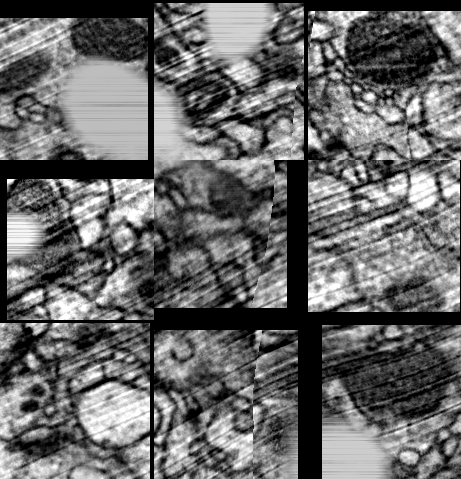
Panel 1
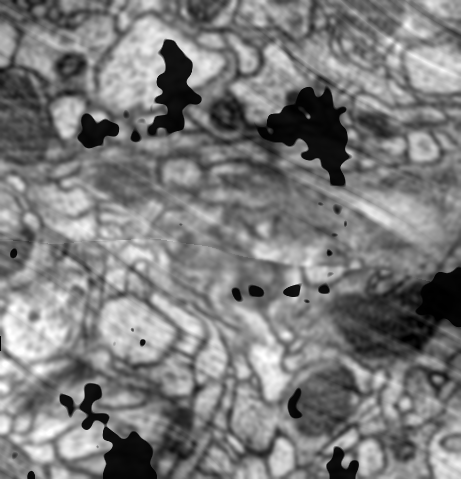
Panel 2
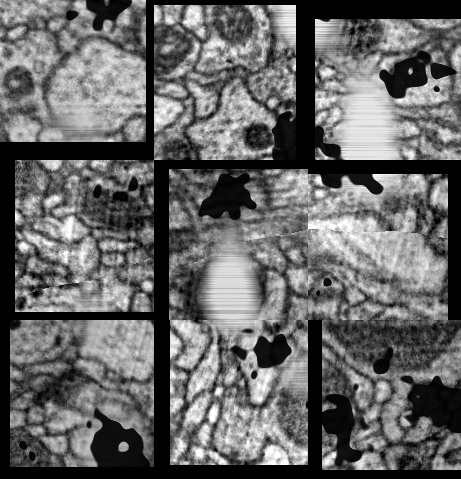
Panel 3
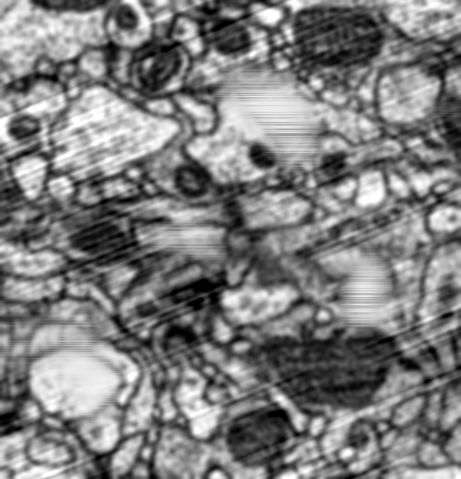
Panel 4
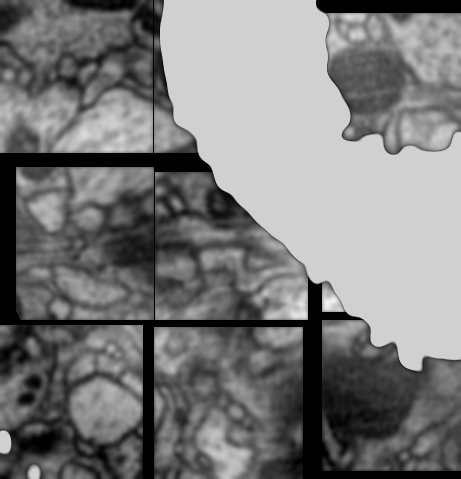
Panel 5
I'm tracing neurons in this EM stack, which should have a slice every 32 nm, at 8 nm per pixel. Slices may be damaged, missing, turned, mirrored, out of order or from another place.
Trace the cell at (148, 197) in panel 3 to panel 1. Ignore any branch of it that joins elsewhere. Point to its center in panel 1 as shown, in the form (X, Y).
(187, 264)

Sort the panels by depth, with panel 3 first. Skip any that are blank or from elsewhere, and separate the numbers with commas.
3, 2, 4, 5, 1

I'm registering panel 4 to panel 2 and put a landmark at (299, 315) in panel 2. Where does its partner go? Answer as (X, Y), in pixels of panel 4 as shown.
(220, 350)

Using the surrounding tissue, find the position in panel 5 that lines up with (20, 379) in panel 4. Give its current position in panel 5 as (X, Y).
(59, 403)

